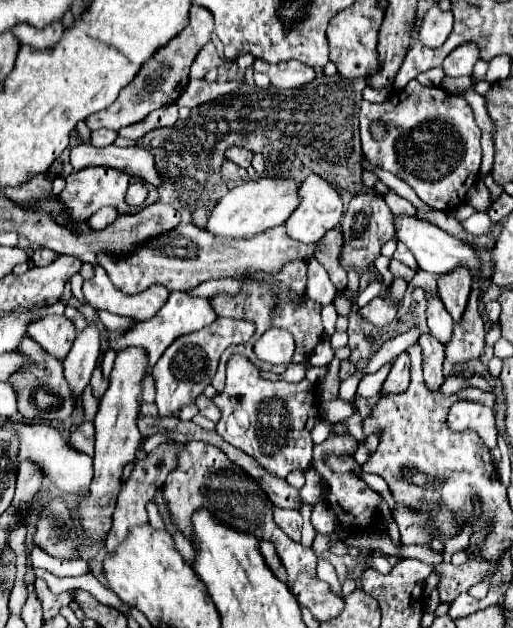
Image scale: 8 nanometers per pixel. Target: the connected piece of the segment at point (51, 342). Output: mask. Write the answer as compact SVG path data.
M45 316L27 328L27 334L51 356L63 360L75 340L75 326L65 316Z

